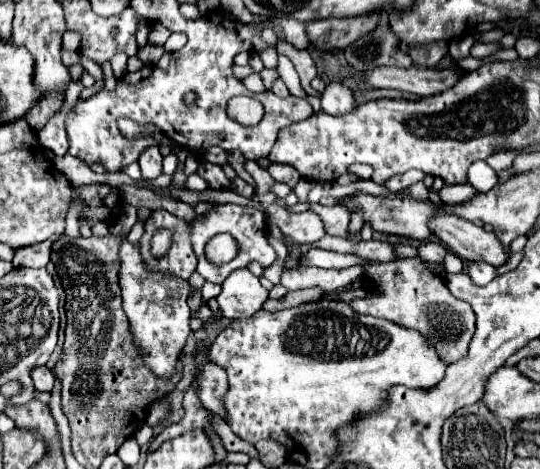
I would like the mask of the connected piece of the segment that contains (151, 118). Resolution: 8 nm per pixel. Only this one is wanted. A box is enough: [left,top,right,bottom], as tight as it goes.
[65,17,313,173]

